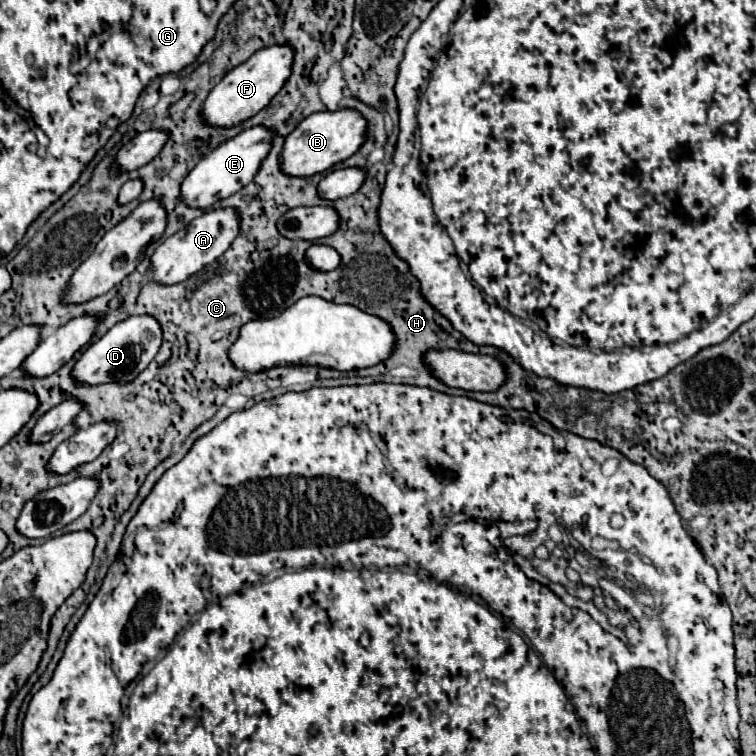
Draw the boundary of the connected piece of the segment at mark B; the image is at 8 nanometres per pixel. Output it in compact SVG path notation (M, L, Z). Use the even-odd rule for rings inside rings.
M338 108L334 112L324 110L302 120L296 130L286 138L282 170L290 176L314 176L326 172L338 162L350 158L368 138L368 120L352 108Z

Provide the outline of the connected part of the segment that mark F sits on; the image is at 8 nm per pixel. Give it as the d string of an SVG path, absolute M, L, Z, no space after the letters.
M272 44L272 48L260 48L244 64L232 68L208 94L202 116L210 126L236 126L254 114L258 114L268 102L282 90L288 76L292 74L294 48L290 44Z

